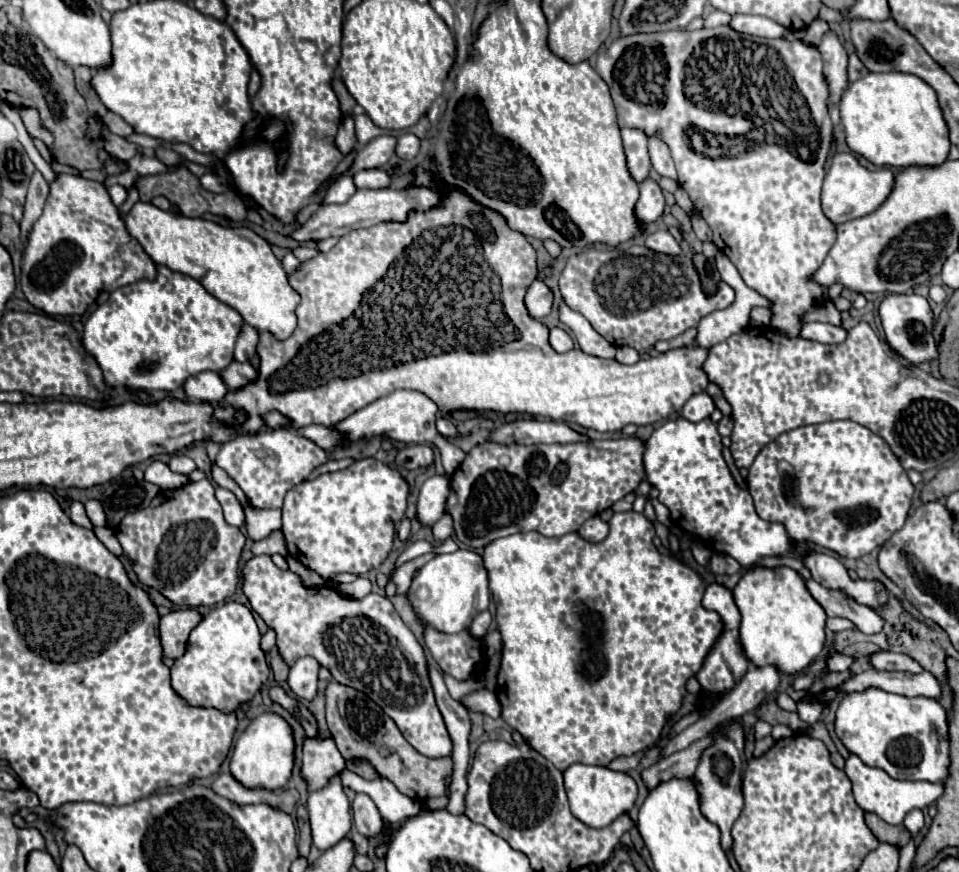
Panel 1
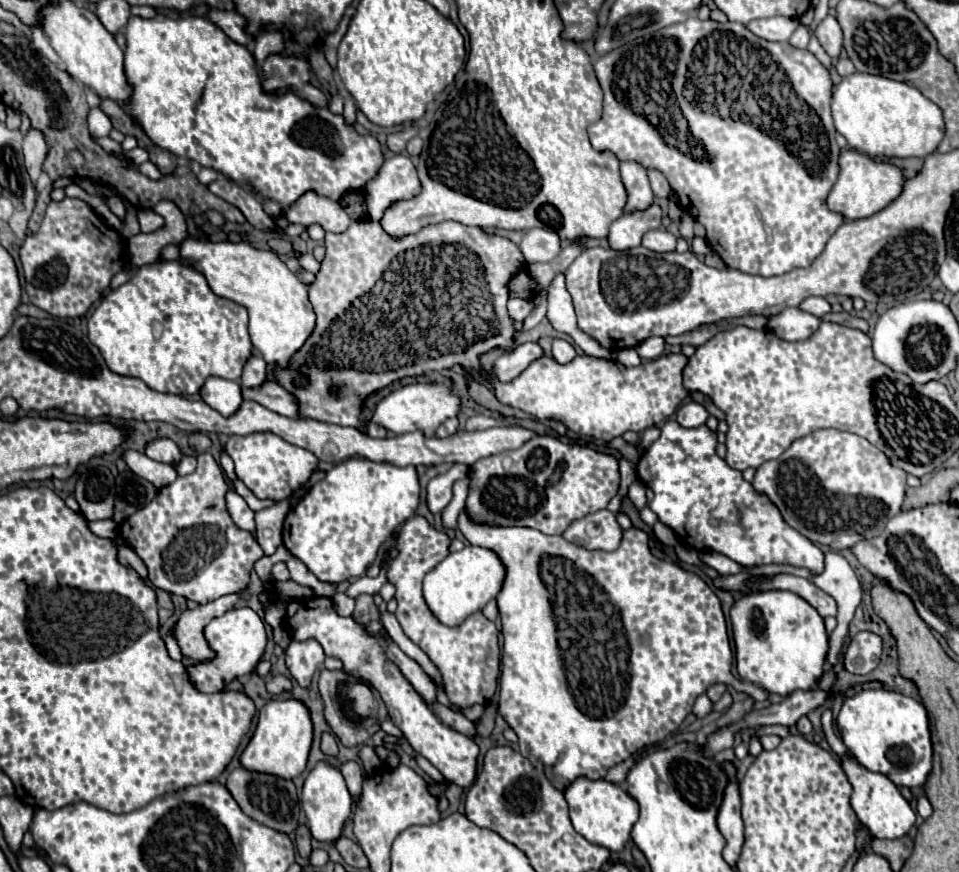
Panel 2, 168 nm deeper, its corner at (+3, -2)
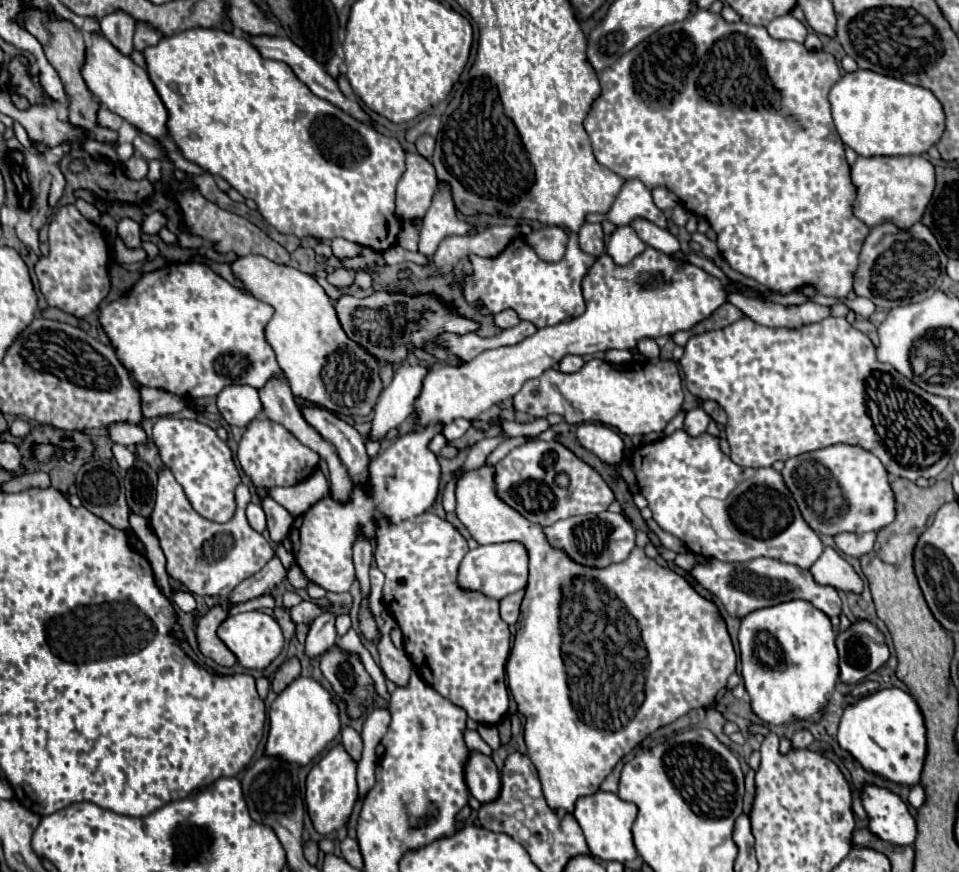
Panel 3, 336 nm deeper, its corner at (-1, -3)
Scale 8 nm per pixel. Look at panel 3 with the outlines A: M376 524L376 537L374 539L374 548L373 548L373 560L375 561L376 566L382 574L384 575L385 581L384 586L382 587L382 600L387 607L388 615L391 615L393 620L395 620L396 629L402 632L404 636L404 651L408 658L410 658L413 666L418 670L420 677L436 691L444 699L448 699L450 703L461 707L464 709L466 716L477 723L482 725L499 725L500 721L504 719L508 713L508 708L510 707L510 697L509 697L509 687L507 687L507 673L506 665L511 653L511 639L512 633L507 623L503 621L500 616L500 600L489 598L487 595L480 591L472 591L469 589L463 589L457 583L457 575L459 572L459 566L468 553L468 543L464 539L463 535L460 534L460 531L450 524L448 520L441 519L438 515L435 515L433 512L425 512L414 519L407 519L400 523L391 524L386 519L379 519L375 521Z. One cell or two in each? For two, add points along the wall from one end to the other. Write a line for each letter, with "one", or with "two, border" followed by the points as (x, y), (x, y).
A: one

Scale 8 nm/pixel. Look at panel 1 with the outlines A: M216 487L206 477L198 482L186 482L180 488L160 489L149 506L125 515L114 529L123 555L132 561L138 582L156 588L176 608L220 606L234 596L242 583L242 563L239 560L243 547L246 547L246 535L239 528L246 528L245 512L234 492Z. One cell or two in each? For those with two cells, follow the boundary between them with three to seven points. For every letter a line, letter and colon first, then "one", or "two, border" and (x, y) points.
A: two, border (216, 489), (215, 496), (220, 503), (223, 517), (232, 525), (239, 527)

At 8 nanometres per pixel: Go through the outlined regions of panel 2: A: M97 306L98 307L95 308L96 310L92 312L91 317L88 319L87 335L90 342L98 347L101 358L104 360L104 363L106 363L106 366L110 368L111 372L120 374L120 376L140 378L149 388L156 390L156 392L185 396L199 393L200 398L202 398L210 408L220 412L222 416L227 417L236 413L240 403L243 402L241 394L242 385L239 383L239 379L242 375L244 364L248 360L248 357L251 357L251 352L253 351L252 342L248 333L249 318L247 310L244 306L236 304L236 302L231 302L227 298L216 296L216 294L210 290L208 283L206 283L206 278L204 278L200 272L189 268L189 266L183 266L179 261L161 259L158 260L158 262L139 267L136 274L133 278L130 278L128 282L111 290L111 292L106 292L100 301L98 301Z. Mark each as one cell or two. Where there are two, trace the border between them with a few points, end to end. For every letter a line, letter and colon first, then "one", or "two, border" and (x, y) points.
A: two, border (238, 381), (225, 377), (210, 376), (201, 385), (198, 390), (199, 392)

